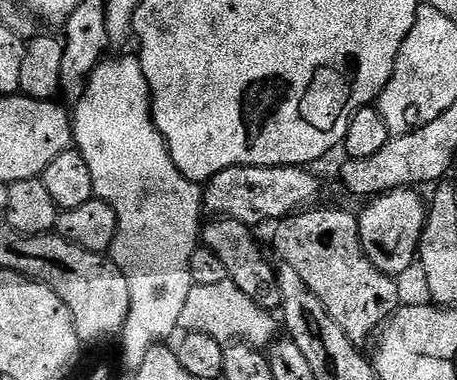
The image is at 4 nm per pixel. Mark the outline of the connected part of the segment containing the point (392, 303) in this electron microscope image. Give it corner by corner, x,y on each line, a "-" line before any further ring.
309,208
284,219
274,229
278,229
273,234
273,246
277,249
278,259
291,264
291,268
295,268
295,272
299,272
299,276
303,276
303,284
307,284
307,288
311,288
311,292
315,292
315,296
319,296
319,300
323,300
323,308
327,308
327,312
331,312
335,324
339,324
339,328
343,328
343,332
347,332
351,341
365,344
369,337
372,339
384,327
395,311
401,309
403,299
401,299
401,290
397,287
398,279
379,272
379,268
375,268
375,264
371,264
361,243
356,213
348,214
345,210
313,209
317,208

